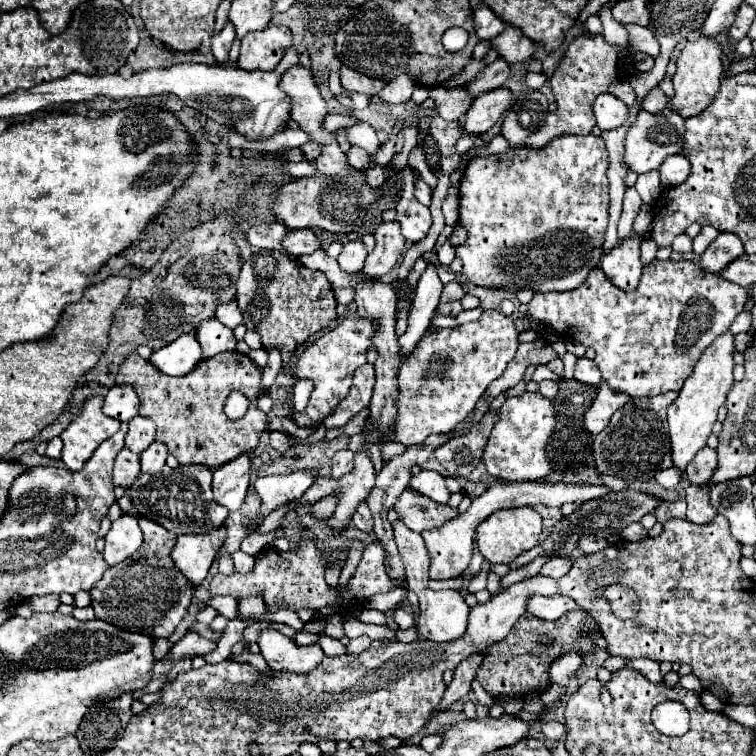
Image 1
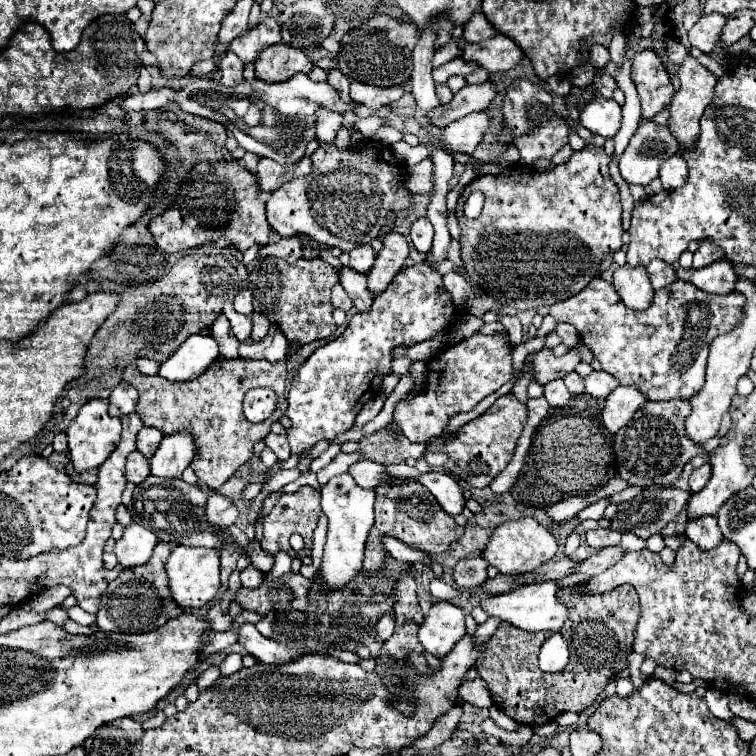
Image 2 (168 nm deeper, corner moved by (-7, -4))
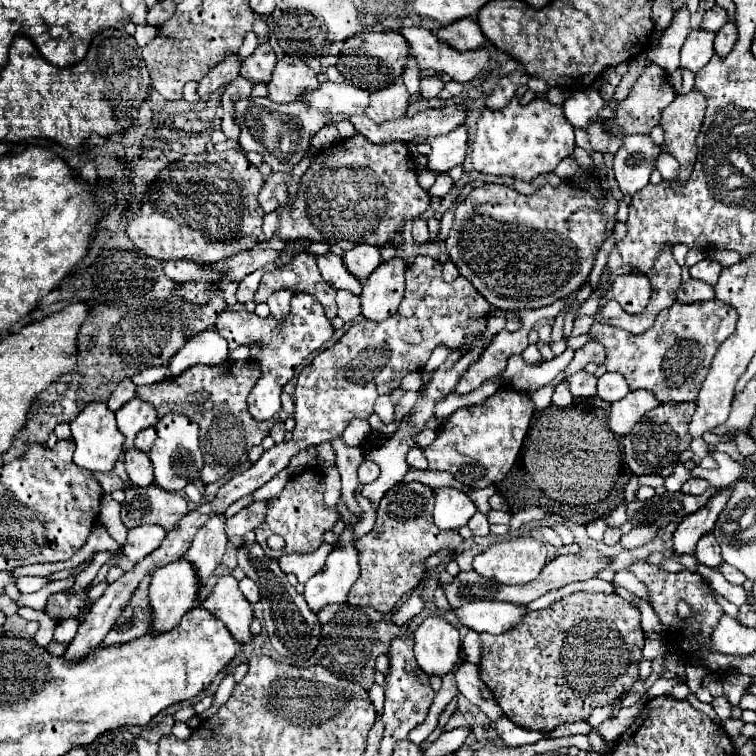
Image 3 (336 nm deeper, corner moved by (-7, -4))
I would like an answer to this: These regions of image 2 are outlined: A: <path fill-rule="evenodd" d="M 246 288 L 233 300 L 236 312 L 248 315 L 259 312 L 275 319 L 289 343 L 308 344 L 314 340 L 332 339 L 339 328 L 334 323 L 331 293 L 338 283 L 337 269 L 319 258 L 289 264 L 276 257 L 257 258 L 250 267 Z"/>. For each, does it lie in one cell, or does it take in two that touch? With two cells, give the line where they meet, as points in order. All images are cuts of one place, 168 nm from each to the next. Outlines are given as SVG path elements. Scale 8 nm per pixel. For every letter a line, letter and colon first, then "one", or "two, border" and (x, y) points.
A: two, border (246, 288), (252, 293), (252, 308), (255, 311)

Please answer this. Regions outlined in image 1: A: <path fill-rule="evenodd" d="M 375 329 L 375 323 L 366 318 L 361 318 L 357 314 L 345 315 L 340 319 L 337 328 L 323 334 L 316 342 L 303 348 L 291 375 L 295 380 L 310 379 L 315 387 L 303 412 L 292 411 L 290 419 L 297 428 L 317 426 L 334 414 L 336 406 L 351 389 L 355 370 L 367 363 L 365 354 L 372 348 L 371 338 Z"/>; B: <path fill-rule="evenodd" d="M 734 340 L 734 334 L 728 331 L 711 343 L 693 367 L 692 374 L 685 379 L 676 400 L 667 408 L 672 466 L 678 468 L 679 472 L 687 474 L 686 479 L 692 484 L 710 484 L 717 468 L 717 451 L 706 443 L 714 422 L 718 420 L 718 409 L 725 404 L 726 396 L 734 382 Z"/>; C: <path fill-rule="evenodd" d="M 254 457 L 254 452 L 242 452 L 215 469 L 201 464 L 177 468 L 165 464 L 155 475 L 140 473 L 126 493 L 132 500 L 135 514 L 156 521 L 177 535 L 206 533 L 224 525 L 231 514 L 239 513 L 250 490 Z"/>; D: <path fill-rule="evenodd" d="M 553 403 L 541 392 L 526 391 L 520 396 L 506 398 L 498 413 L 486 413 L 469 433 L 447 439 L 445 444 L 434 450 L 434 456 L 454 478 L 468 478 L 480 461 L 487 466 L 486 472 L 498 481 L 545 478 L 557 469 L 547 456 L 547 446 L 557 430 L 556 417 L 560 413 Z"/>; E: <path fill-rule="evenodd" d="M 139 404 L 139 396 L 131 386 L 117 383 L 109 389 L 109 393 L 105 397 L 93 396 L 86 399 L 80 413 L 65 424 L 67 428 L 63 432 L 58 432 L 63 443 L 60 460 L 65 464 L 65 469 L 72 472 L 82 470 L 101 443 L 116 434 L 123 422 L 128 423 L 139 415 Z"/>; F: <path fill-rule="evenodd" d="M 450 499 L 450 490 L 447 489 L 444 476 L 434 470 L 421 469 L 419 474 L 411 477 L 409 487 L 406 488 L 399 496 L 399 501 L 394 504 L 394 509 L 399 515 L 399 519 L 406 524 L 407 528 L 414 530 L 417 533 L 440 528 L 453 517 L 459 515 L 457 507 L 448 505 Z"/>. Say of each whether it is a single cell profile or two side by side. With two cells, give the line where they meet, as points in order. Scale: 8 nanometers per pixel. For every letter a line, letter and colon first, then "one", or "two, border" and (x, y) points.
A: one
B: two, border (705, 444), (686, 465), (684, 472)
C: two, border (213, 469), (211, 473), (213, 498), (231, 513)
D: two, border (498, 413), (488, 433), (487, 441), (482, 447), (481, 460)
E: two, border (104, 397), (101, 410), (121, 423)
F: two, border (409, 486), (411, 490), (417, 491), (436, 502), (447, 504)

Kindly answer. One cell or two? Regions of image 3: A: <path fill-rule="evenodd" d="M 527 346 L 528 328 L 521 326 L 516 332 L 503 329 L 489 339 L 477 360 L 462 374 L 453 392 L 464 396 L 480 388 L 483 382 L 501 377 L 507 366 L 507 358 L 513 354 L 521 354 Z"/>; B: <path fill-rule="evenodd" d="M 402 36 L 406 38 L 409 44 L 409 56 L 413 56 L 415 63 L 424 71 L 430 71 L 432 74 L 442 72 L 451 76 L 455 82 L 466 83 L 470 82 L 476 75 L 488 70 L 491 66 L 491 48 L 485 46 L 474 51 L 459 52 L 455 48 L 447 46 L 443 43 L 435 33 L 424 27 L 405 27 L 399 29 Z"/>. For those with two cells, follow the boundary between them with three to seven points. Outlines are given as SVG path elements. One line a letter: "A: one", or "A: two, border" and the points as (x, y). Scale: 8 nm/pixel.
A: one
B: one

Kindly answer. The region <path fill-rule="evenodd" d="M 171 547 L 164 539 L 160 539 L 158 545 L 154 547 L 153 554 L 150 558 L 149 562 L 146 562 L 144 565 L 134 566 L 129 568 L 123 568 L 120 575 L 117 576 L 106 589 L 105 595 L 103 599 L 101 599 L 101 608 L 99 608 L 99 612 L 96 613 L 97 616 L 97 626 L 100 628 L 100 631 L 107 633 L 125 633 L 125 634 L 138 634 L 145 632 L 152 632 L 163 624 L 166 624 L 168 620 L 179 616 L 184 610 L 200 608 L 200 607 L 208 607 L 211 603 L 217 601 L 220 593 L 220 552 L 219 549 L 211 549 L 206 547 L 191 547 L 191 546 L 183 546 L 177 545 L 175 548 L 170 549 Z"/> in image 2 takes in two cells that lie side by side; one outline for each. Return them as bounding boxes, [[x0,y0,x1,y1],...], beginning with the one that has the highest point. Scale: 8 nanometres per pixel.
[[96,539,184,634],[164,546,220,610]]

